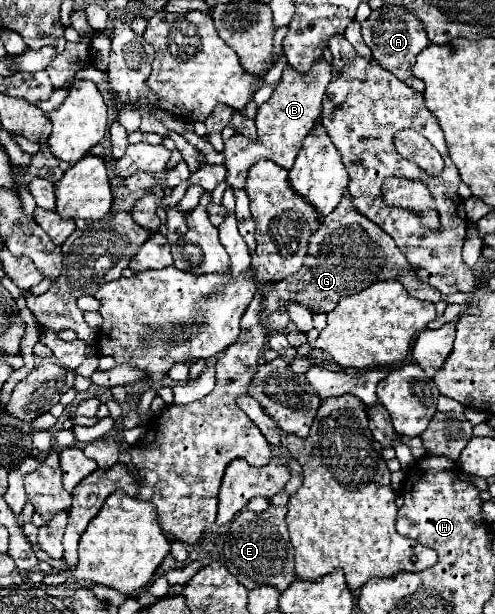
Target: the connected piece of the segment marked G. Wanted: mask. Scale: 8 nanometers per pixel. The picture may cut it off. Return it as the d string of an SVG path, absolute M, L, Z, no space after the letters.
M344 198L344 208L334 210L330 218L324 218L324 224L320 226L320 230L310 238L308 256L302 268L296 274L276 282L266 290L264 326L268 326L270 330L286 328L288 316L282 310L284 300L298 300L304 306L308 306L312 312L330 312L340 302L340 298L356 294L380 280L398 280L414 298L420 298L420 300L428 300L428 302L444 300L438 290L432 290L432 286L424 286L420 278L412 280L412 276L414 276L412 266L408 266L408 260L404 258L404 254L400 254L392 238L384 234L384 230L380 230L368 218L364 218L362 214L356 214L352 208L352 202Z

